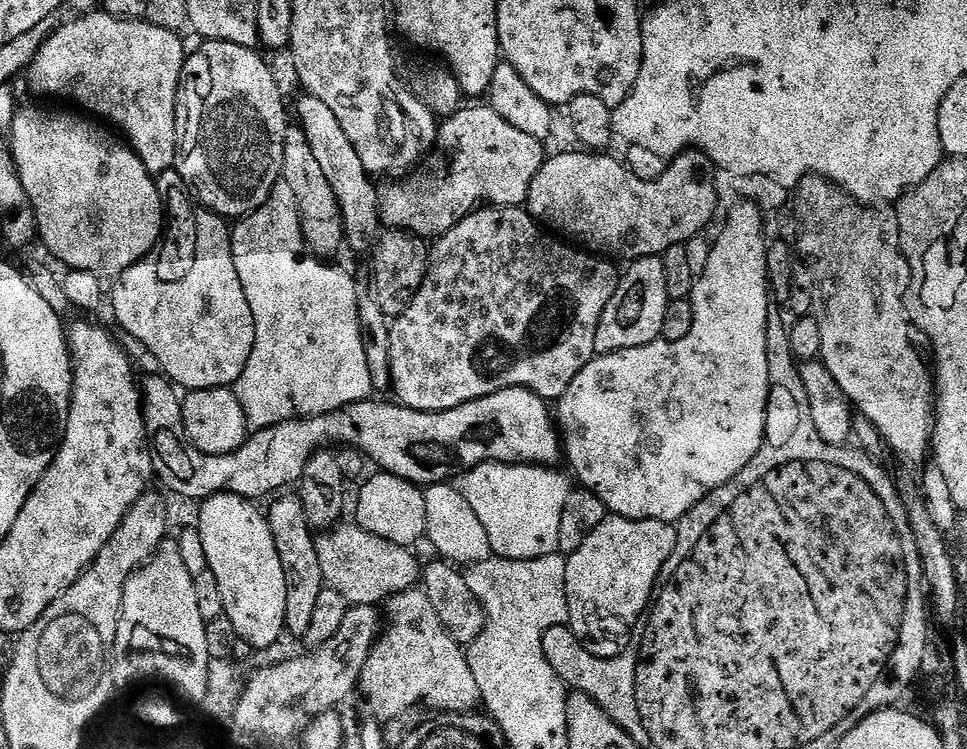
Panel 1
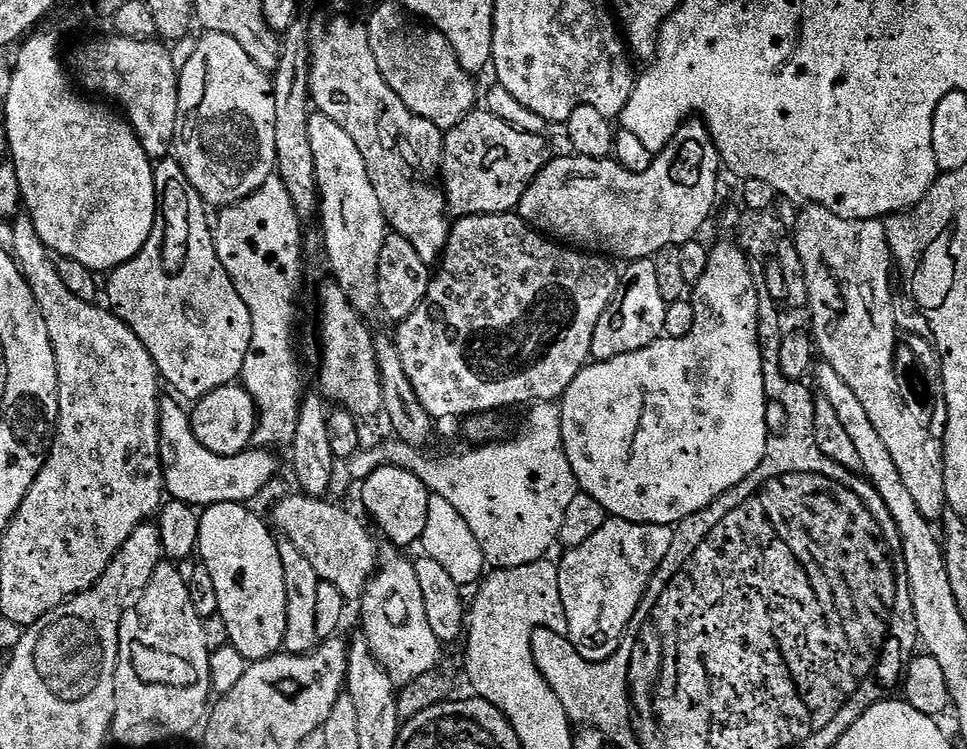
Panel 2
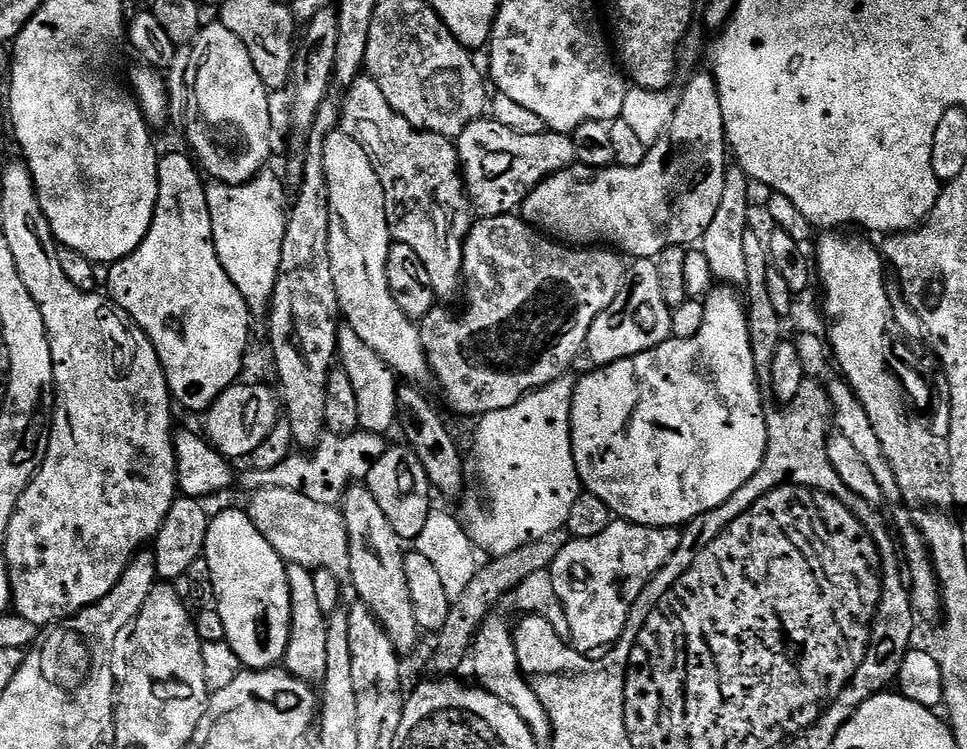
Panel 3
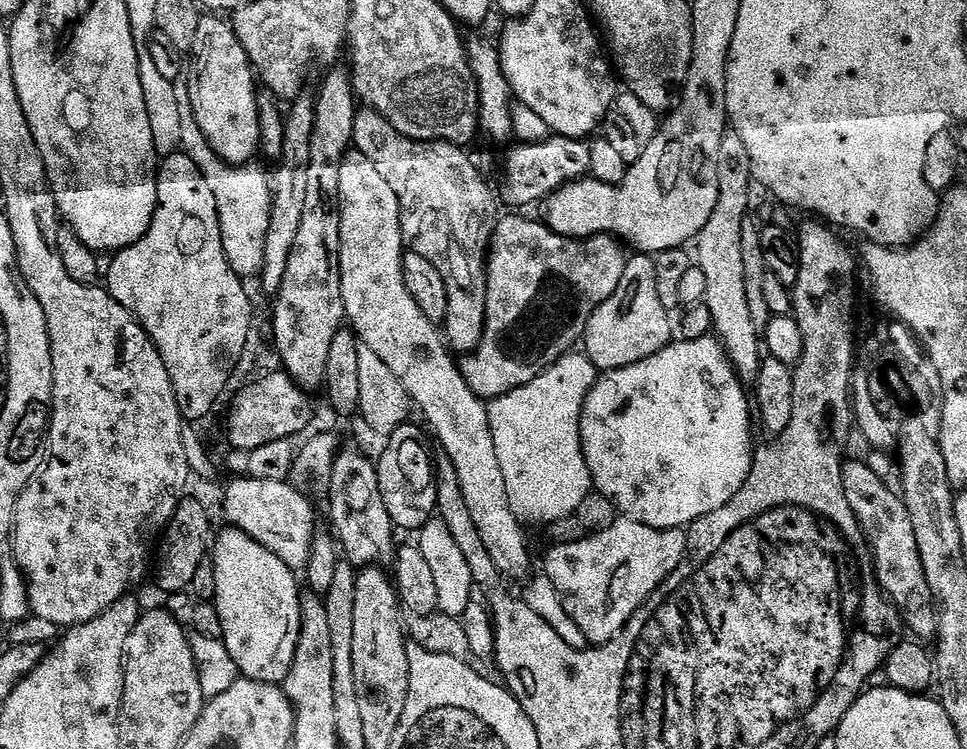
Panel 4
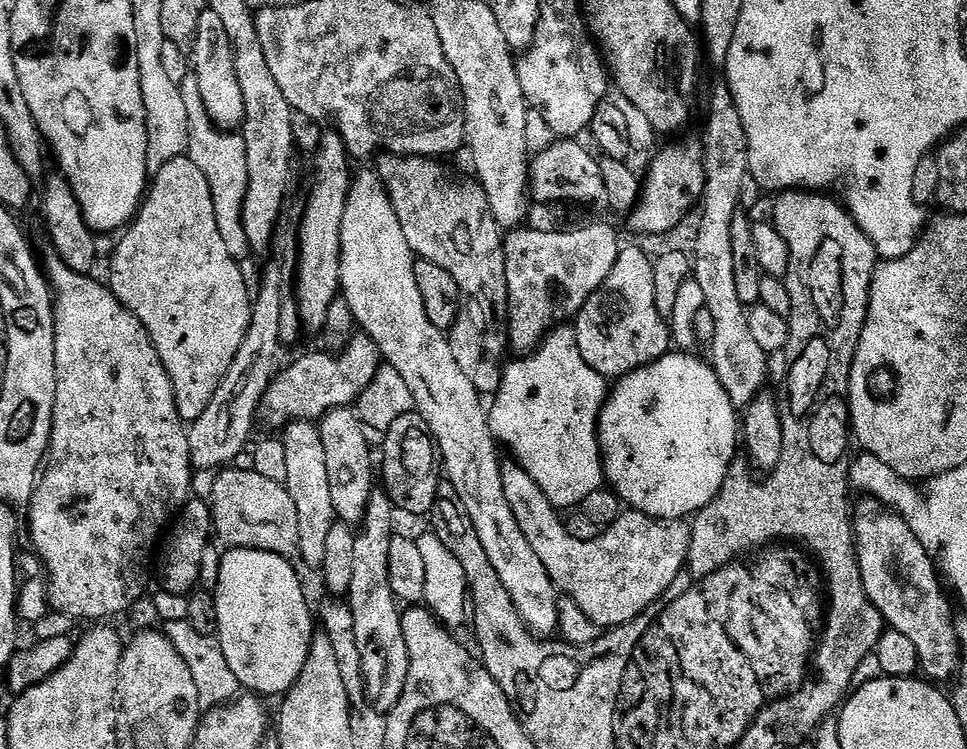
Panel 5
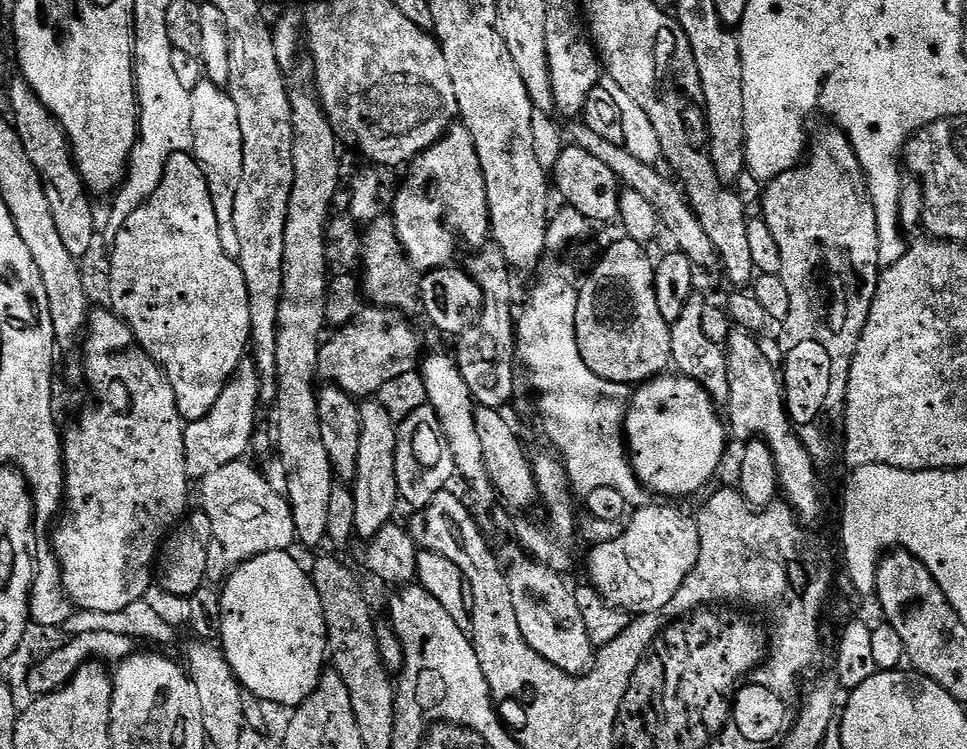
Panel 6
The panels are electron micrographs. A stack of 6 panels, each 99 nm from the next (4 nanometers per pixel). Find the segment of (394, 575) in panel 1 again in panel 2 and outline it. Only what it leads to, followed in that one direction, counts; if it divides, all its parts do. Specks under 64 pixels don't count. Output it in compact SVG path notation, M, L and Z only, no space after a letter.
M299 495L286 497L273 510L272 516L277 524L275 527L284 531L283 539L294 542L294 546L306 554L310 566L314 566L323 583L338 586L345 601L359 601L382 560L382 555L376 549L377 537L368 533L367 523L364 525L354 513L331 504L331 499Z

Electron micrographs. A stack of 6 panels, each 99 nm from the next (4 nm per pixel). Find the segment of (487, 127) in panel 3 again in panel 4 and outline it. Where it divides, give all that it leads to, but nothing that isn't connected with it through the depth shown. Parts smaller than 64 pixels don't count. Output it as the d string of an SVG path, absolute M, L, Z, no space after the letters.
M552 134L537 144L517 143L515 147L509 150L504 160L504 200L512 207L509 209L524 210L527 204L539 205L562 185L573 180L583 180L590 173L590 150L584 140L568 140L565 136Z

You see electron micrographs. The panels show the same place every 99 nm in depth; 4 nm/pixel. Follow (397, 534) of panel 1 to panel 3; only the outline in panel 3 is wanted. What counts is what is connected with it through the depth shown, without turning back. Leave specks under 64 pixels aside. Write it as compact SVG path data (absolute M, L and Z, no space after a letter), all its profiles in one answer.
M390 446L382 458L372 462L366 486L370 494L374 494L378 506L382 506L382 514L386 514L390 526L394 526L394 534L398 534L401 541L415 542L418 534L422 534L422 526L426 526L428 513L434 508L434 489L426 470L422 470L422 462L418 462L418 454L407 446Z

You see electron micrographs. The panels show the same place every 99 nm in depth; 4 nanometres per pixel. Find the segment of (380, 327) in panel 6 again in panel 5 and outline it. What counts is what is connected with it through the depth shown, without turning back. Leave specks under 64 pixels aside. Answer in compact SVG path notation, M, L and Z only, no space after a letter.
M363 334L353 336L339 354L323 350L308 352L305 356L298 357L288 369L285 367L277 371L260 403L259 423L268 428L283 430L294 420L319 422L330 410L355 405L366 386L374 382L374 374L381 366L380 351L373 340Z

